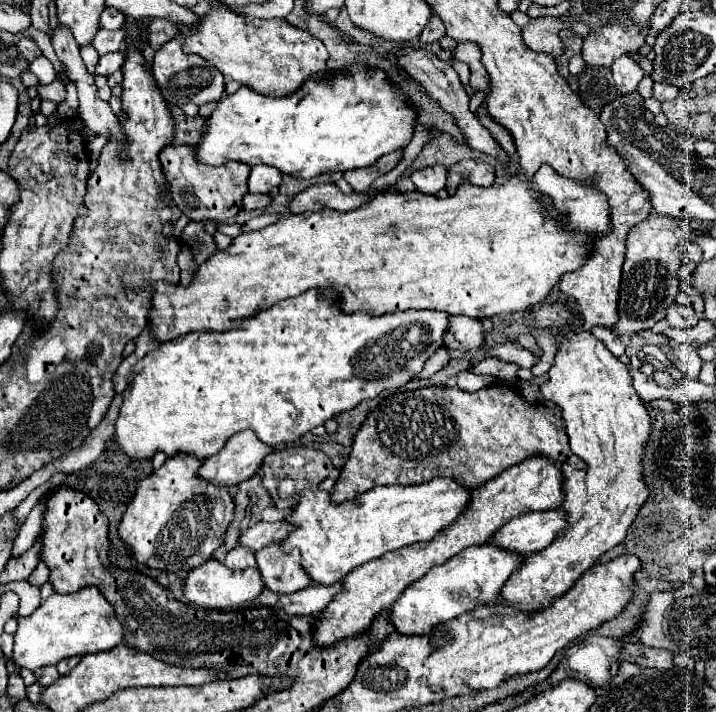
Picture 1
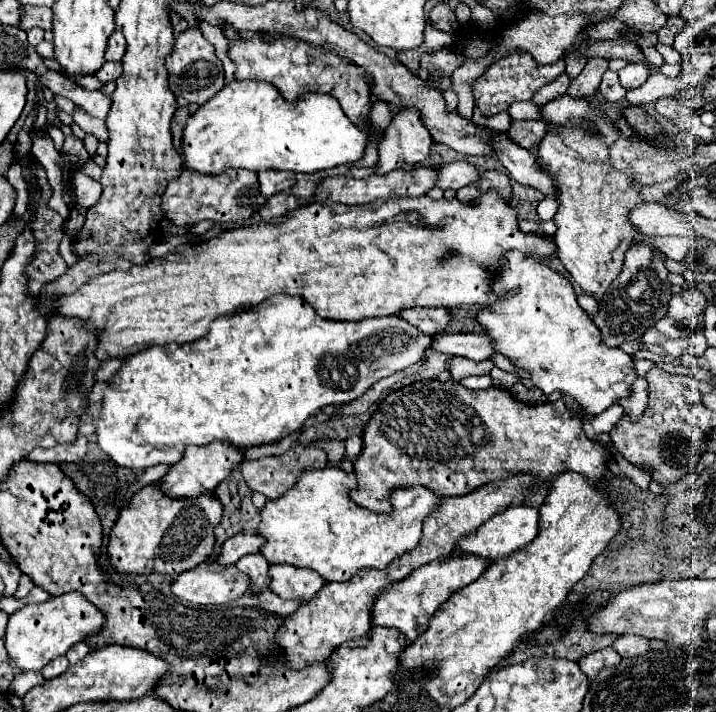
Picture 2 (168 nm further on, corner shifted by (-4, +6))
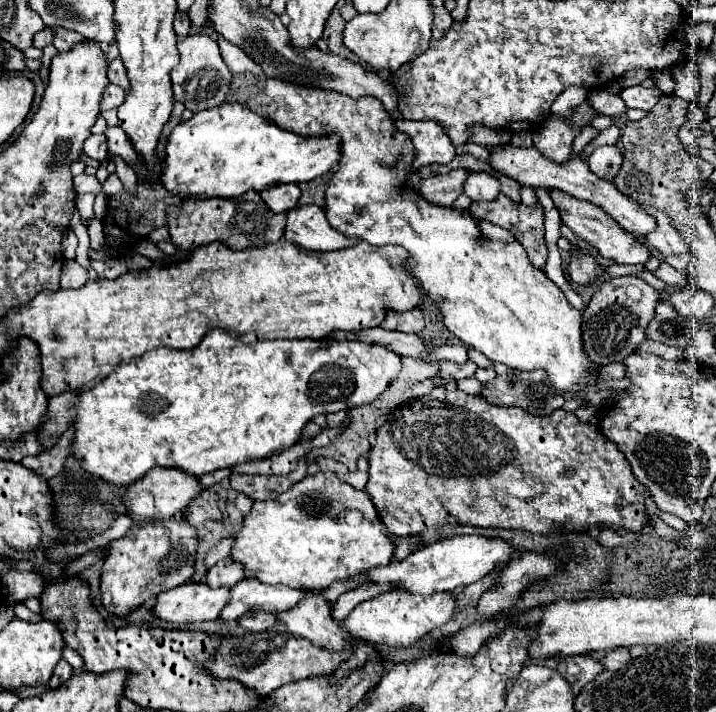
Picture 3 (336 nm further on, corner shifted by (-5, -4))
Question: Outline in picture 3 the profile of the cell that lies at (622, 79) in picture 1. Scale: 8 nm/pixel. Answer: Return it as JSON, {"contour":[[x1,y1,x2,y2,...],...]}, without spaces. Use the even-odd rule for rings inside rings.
{"contour":[[630,86,630,88,622,90,620,96,628,108,640,108,640,110,648,112,658,102,660,90,658,88,644,88,644,86]]}

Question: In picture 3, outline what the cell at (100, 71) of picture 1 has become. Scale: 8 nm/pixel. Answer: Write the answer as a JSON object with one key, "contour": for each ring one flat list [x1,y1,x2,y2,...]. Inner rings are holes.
{"contour":[[108,84,106,92,104,92,104,100,100,104,100,110,104,112,104,110,110,110,110,108,118,108,124,102,124,96,126,96,126,92,120,86]]}

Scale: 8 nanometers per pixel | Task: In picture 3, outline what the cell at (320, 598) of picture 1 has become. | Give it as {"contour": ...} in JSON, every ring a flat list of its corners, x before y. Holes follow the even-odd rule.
{"contour":[[250,612,250,614,244,614,238,620,238,624,248,632,262,632,262,630,272,628,276,624,276,616,266,614,266,612]]}

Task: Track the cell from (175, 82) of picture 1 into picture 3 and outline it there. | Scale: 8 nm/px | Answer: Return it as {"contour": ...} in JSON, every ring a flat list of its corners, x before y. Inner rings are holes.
{"contour":[[196,32,196,34,188,34,178,42,178,52,180,52,180,64,170,74,174,98,180,100,192,112,220,106,228,94,232,74,220,56,218,42,212,36]]}

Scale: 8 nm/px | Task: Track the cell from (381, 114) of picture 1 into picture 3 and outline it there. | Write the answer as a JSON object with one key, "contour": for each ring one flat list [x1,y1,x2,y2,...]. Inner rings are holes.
{"contour":[[222,104,214,110,202,110,190,120,180,122,166,142,166,156,162,166,160,182,168,192,178,194,180,198,240,198,248,190,262,192,270,186,290,184,290,182,308,182,316,176,330,172,338,164,338,138,302,138,294,132,274,126,274,122,260,118,252,110,240,104]]}

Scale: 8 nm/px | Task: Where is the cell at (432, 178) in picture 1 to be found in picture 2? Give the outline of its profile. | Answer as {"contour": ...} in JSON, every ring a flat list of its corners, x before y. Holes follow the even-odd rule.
{"contour":[[451,162,451,164,445,164,439,168,439,176,437,176,437,186,441,190,447,190,447,188,461,188,461,186,467,186,471,182,475,182,479,176,477,168,469,162]]}

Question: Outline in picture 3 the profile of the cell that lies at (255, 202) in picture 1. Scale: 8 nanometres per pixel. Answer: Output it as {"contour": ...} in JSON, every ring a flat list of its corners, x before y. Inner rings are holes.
{"contour":[[314,204,298,206,296,210,288,212,284,238,298,246,304,246,306,250,320,252,342,250,360,242,358,238,346,238,344,234,338,234,338,230,334,230,326,220,324,210]]}

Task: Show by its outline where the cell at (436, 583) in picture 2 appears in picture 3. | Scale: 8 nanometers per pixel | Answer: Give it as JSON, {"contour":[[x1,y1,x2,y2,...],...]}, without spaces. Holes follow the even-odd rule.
{"contour":[[384,592,372,600,358,604,350,616,344,620,344,628,360,640,394,646,394,648,408,648,416,644,422,636,430,634,434,628,446,624,454,614,454,594,450,592,436,592,432,596,414,596,406,592]]}

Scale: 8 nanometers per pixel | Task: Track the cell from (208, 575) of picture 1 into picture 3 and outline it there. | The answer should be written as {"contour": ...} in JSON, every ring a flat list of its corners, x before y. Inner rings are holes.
{"contour":[[204,582,182,584,158,594,152,614,172,624,216,620,228,598,230,588,210,588]]}

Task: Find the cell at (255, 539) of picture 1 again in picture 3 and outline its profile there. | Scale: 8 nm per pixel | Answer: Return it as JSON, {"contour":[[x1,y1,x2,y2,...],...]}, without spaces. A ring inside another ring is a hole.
{"contour":[[224,558,224,560,216,562,216,564,208,570,204,582,210,584,212,588,222,588,222,586,232,588,232,586,236,586,242,578,244,578,244,568,242,568,238,562,230,560,230,558]]}

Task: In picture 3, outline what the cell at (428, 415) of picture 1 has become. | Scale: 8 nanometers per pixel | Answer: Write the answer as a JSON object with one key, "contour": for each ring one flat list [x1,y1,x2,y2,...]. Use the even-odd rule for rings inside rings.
{"contour":[[434,388,430,394,404,402,386,418,386,422,376,430,376,442,370,450,370,478,366,484,366,492,372,498,384,526,394,536,424,536,426,532,438,530,444,524,468,524,480,528,516,528,516,530,526,530,530,534,550,534,554,528,566,532,584,532,584,530,588,532,592,528,610,528,610,530,628,530,638,534,650,524,650,516,646,512,650,492,636,482,630,464,624,458,624,454,618,450,618,446,614,446,614,442,602,436,600,430,594,428,590,422,580,424,572,412,564,412,564,410,556,410,554,414,544,418,532,416,522,408,502,408,478,396,466,394,458,388]]}

